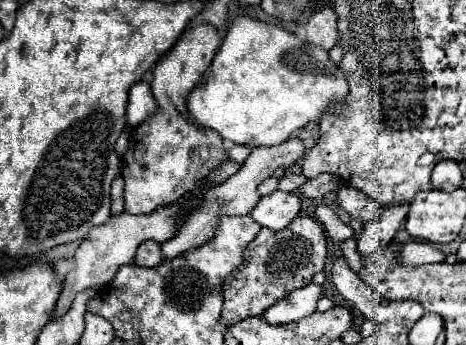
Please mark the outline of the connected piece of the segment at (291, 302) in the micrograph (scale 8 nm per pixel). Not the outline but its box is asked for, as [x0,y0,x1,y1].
[261,283,323,325]

